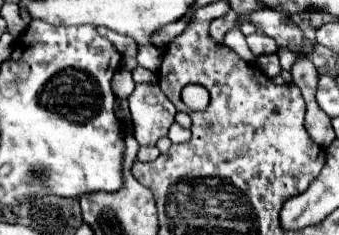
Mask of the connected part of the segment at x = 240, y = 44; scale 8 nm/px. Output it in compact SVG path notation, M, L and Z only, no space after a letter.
M231 29L231 31L227 31L227 35L225 35L225 41L223 41L229 49L233 49L233 51L237 51L245 61L251 61L253 59L253 53L249 51L249 47L247 47L247 41L245 41L245 35L239 31L239 29Z

